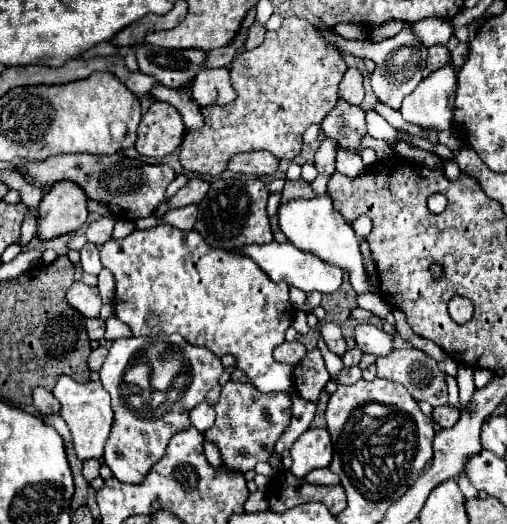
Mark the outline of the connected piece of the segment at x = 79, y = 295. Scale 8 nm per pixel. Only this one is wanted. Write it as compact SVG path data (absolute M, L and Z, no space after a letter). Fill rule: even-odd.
M75 281L67 291L67 301L85 317L99 317L101 313L101 297L97 287L89 287L81 281Z

